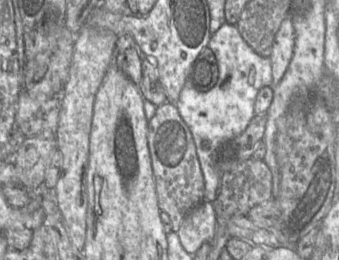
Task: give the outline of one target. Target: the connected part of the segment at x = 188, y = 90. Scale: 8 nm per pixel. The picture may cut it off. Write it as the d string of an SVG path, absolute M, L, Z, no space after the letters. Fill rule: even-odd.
M290 16L281 23L269 57L255 52L242 38L235 24L224 22L208 43L219 65L217 83L208 91L199 91L191 80L186 80L176 106L196 145L204 176L206 200L213 202L220 190L221 172L216 165L217 150L227 141L240 135L256 115L254 105L259 90L268 85L276 86L281 81L293 56L294 43L295 32ZM203 140L209 142L208 148L203 148Z

